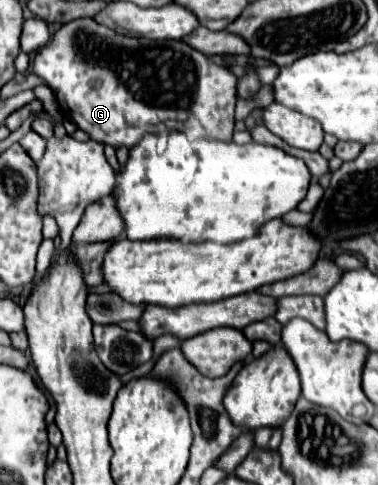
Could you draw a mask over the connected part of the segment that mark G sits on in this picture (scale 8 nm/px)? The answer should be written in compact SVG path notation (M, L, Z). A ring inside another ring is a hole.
M78 18L78 20L72 20L72 22L64 24L62 30L58 30L54 34L52 42L38 50L38 54L36 54L34 62L32 62L32 72L38 74L38 76L42 76L50 84L50 88L52 88L52 92L54 92L54 96L56 96L62 112L64 112L64 116L68 116L70 120L74 120L78 124L78 128L84 130L88 136L92 136L92 140L96 140L96 142L110 144L114 148L124 146L124 148L130 150L130 148L134 148L142 140L144 134L154 134L158 138L166 138L166 134L170 134L170 130L184 132L186 136L192 136L192 138L214 138L214 140L222 140L222 142L232 142L234 106L236 106L236 76L230 74L226 68L214 64L212 60L208 60L204 54L200 54L198 50L190 48L182 40L146 40L146 38L124 36L124 34L118 34L118 32L106 28L106 26L96 24L92 18ZM78 28L88 28L88 56L86 56L86 34L82 38Z

